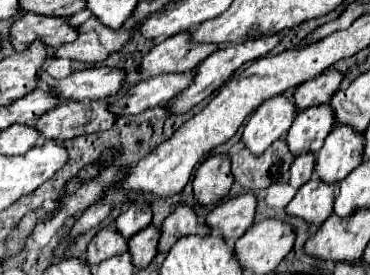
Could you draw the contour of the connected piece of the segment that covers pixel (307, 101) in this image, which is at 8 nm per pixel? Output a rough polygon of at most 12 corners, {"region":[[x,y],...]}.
{"region":[[328,68],[294,92],[298,110],[330,102],[340,72]]}

